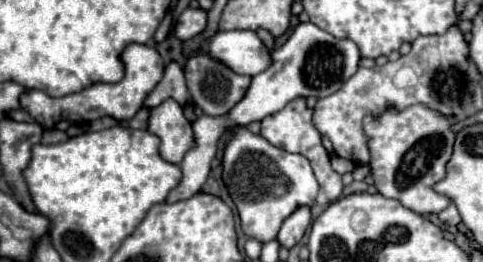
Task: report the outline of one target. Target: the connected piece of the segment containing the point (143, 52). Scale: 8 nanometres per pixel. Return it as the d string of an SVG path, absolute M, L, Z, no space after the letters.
M131 43L127 45L127 49L121 53L121 61L125 67L125 75L121 81L117 83L95 83L79 93L71 93L65 97L49 97L43 91L31 89L25 91L21 95L21 109L25 109L35 123L39 123L43 129L53 129L57 121L67 119L67 121L77 121L77 117L81 121L95 121L99 117L115 117L119 121L123 119L131 119L143 105L143 99L155 89L155 85L161 81L163 77L163 59L159 57L157 49L151 45L141 45L141 43Z

